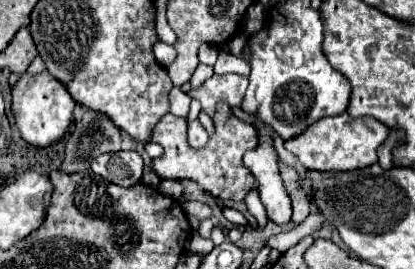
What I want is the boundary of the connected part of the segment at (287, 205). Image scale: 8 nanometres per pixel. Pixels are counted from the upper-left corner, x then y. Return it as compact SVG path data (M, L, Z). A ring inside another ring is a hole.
M253 117L259 125L259 147L255 151L245 153L245 167L259 181L259 197L267 209L269 221L277 225L287 225L291 221L291 199L285 191L285 185L279 175L277 155L273 149L273 139L269 137L269 125L261 123L259 117Z

